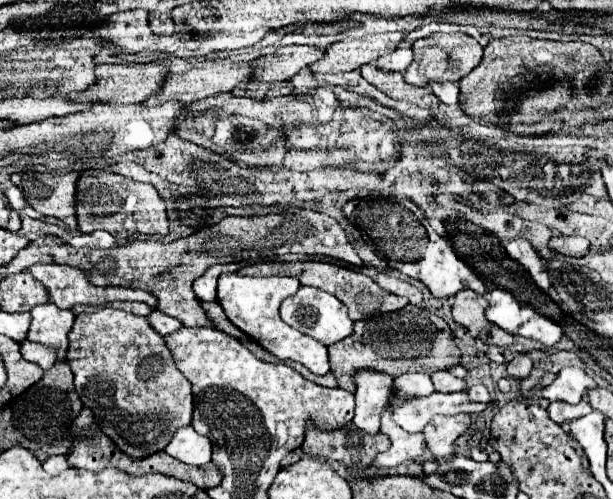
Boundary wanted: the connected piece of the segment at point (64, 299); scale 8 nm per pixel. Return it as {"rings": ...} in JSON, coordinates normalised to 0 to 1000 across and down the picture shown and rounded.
{"rings":[[[52,529],[49,537],[42,537],[42,545],[49,545],[49,553],[55,553],[55,561],[62,561],[65,569],[72,569],[72,577],[78,581],[82,605],[91,609],[95,617],[117,617],[124,609],[144,609],[144,613],[170,613],[176,605],[186,601],[209,601],[209,605],[235,605],[245,617],[254,617],[256,599],[245,585],[232,585],[232,581],[212,581],[212,577],[196,577],[196,573],[176,573],[176,577],[160,577],[150,573],[147,561],[137,553],[134,541],[127,537],[114,537],[114,533],[95,533],[95,529]]]}

